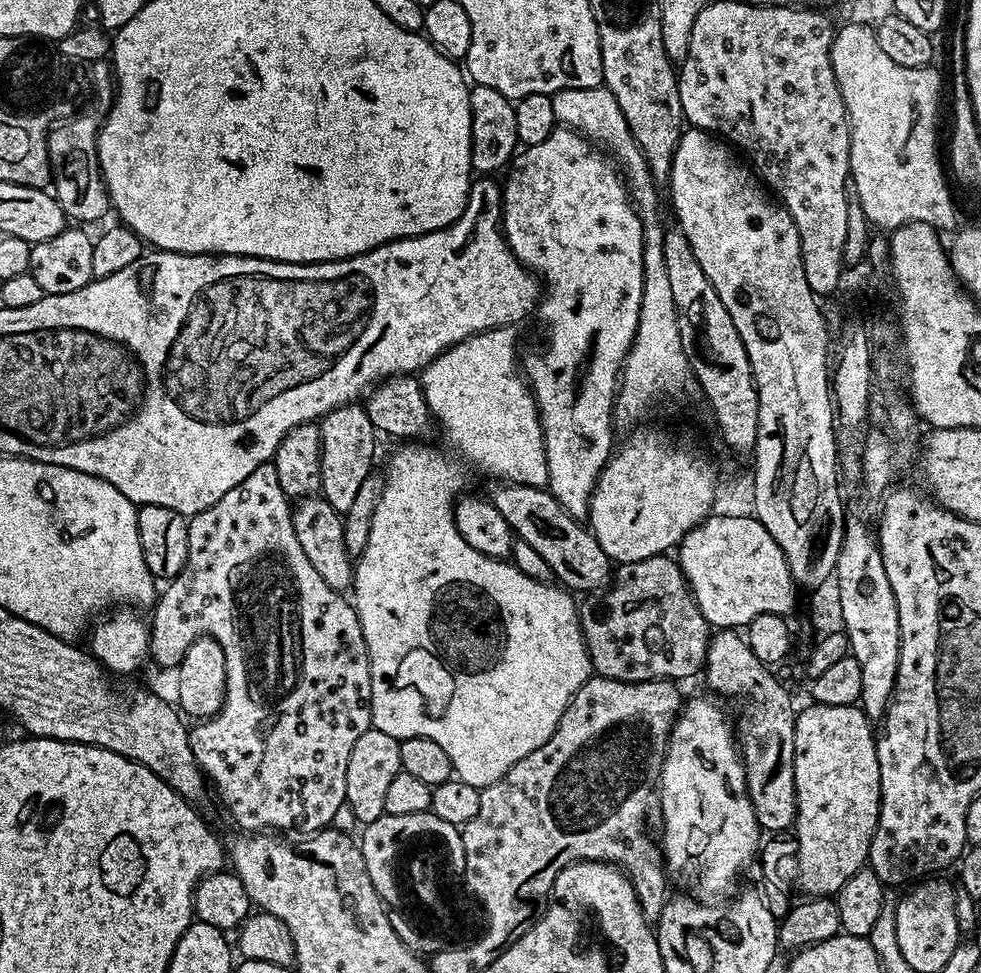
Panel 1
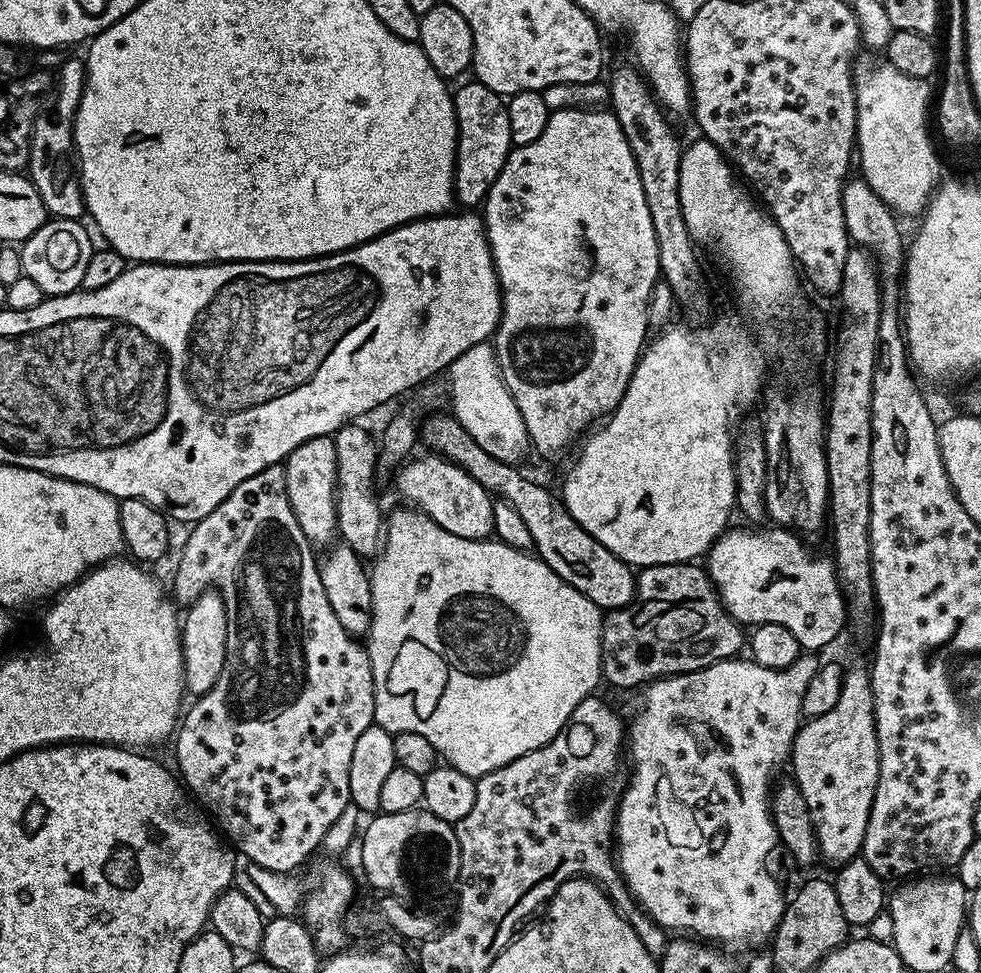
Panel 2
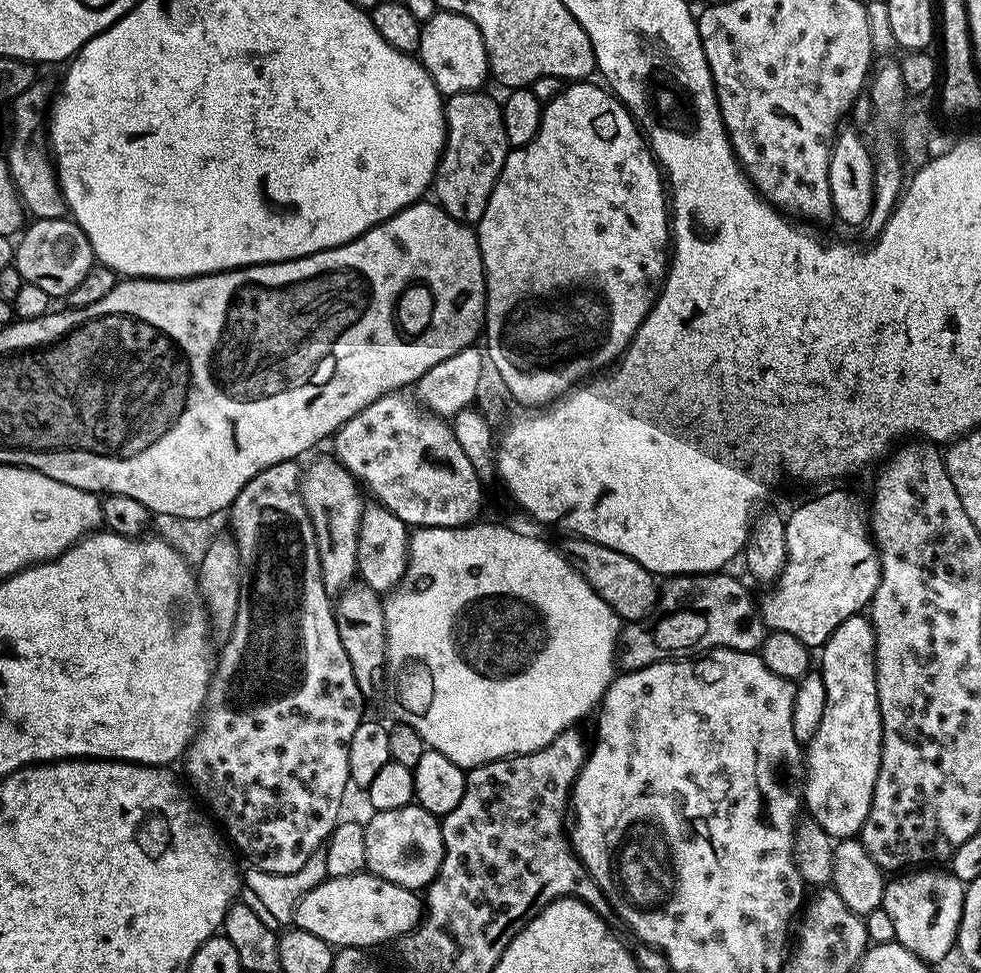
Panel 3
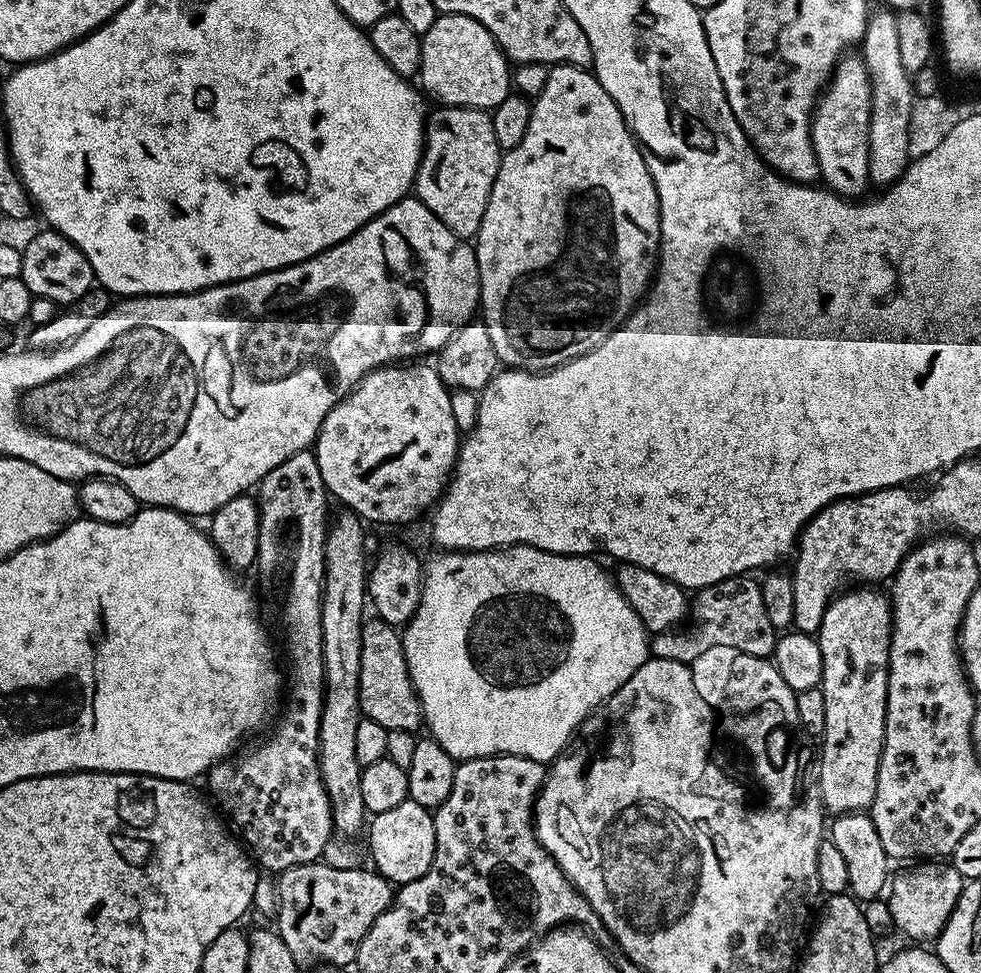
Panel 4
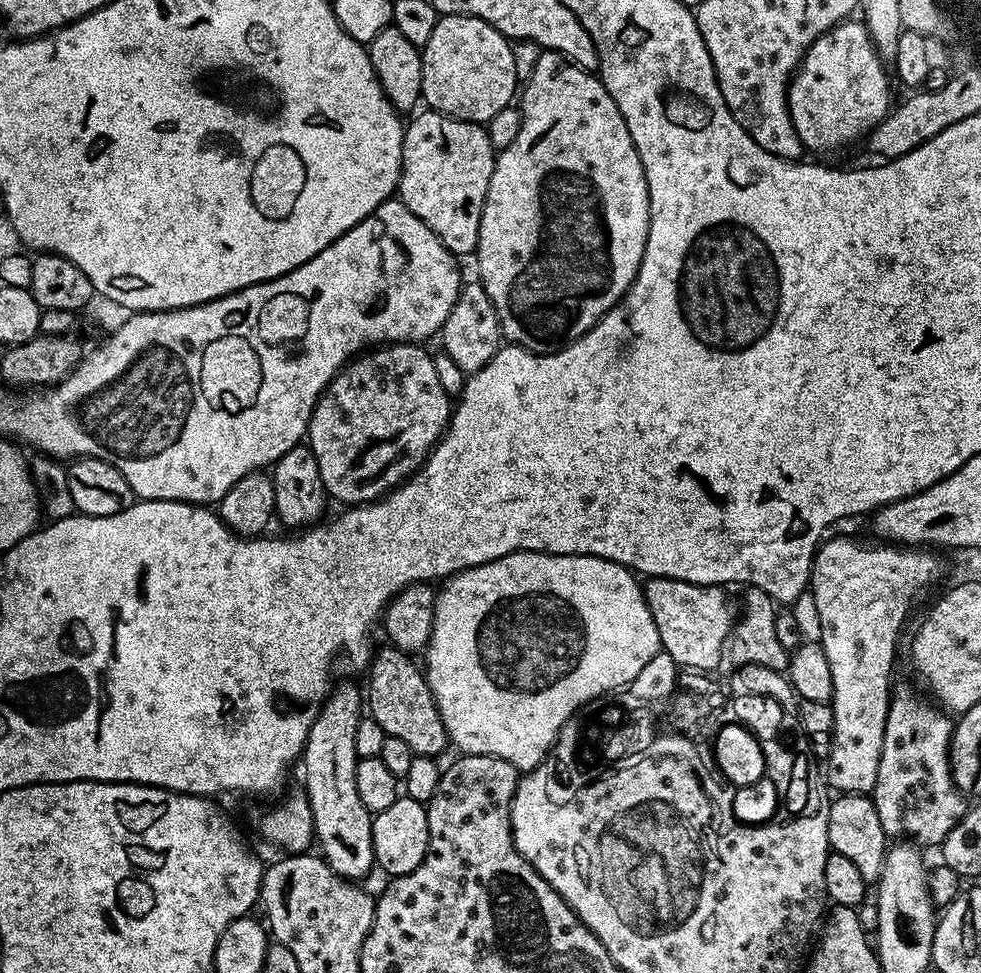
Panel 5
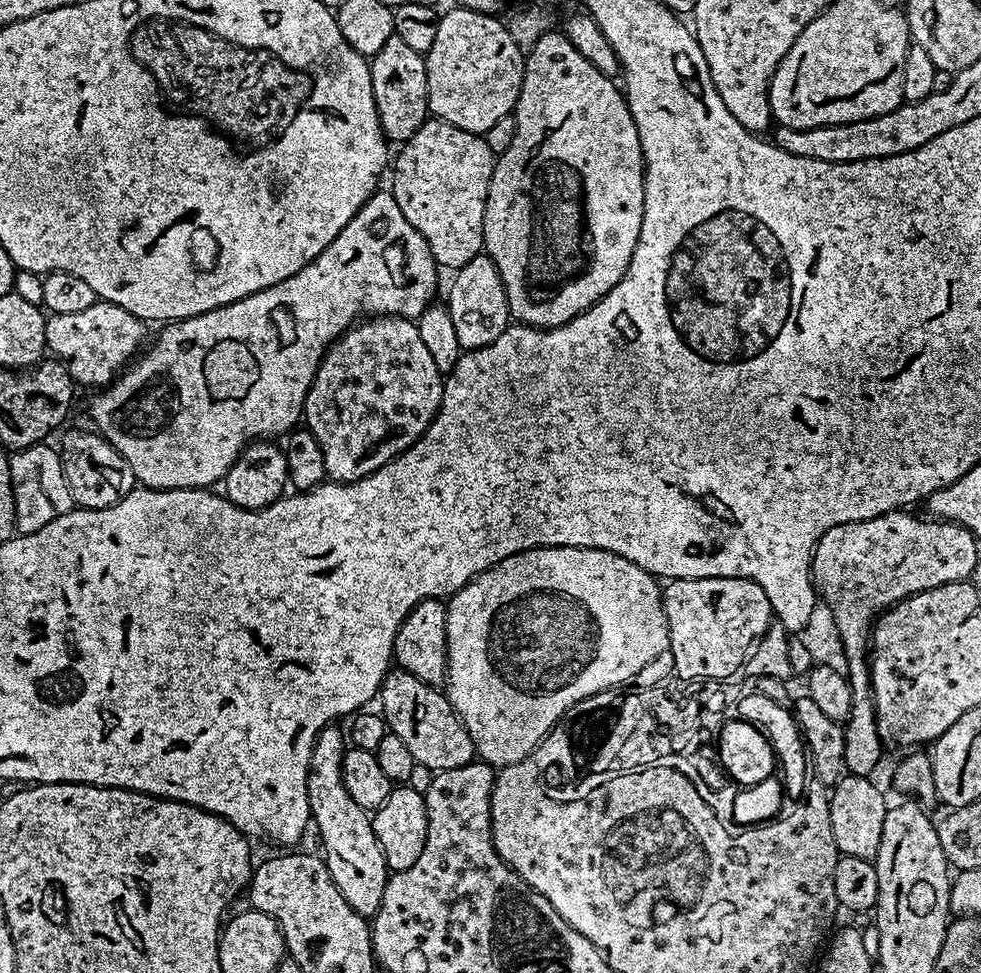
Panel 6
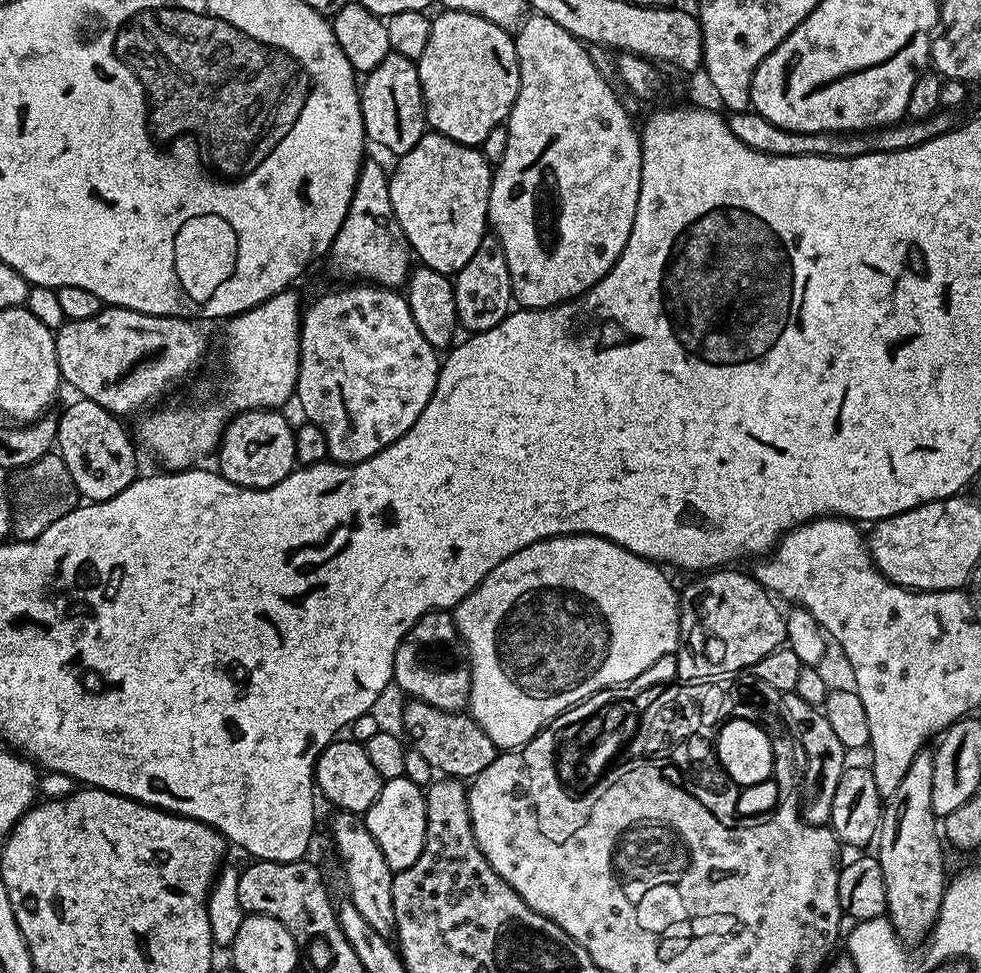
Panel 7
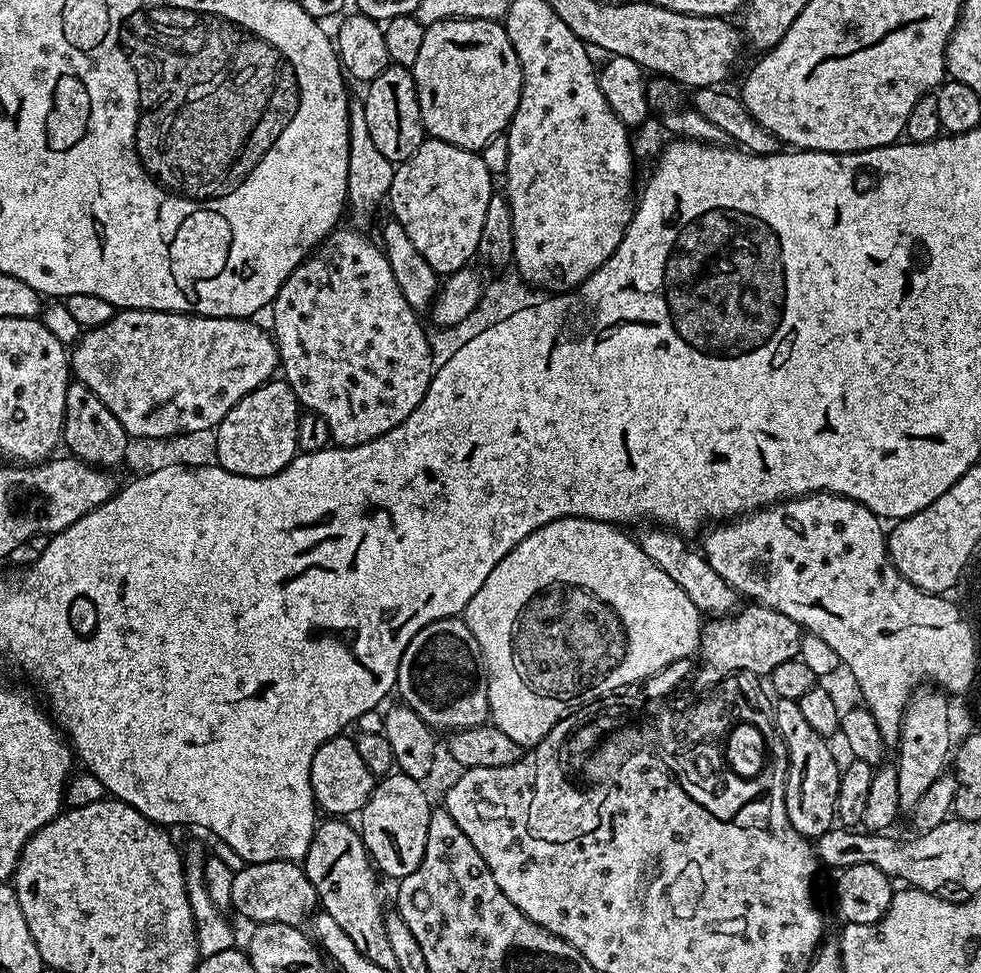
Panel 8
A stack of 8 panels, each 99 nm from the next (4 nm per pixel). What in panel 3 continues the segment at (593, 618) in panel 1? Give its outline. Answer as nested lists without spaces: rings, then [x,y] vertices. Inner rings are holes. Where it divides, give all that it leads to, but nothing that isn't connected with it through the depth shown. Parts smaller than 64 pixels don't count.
[[[727,571],[703,572],[700,576],[673,576],[663,581],[660,588],[660,598],[656,601],[656,611],[651,616],[647,616],[645,620],[633,620],[623,625],[620,638],[618,641],[618,664],[621,669],[631,670],[633,668],[645,668],[651,664],[657,664],[663,660],[687,660],[689,658],[699,657],[701,654],[711,653],[717,648],[733,648],[739,652],[759,653],[760,647],[764,645],[764,637],[766,635],[766,625],[764,618],[760,614],[757,597],[752,597],[748,593],[748,588],[736,576],[727,576]]]

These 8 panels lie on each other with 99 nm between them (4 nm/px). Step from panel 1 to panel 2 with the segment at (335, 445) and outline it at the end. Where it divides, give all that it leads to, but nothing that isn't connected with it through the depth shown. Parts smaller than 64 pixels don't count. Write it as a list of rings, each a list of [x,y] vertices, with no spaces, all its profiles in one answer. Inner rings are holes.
[[[353,422],[351,424],[343,424],[334,434],[334,439],[336,441],[336,461],[338,462],[338,470],[336,471],[336,478],[338,481],[338,503],[336,505],[336,531],[338,533],[339,539],[343,543],[350,546],[350,550],[354,550],[354,554],[358,554],[361,558],[372,558],[379,553],[382,547],[382,533],[386,527],[385,517],[382,515],[380,517],[380,504],[376,501],[376,488],[372,483],[377,483],[378,473],[376,470],[376,457],[378,455],[378,440],[375,435],[371,436],[366,429],[363,428],[363,423]]]

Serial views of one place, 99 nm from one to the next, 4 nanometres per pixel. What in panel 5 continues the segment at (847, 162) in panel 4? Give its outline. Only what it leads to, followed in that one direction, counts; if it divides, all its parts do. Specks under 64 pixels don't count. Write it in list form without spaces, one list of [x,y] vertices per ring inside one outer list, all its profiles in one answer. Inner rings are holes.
[[[849,18],[813,42],[788,86],[790,118],[801,144],[809,153],[828,152],[831,148],[852,144],[859,136],[860,139],[867,137],[877,124],[884,121],[893,103],[892,88],[888,85],[890,72],[884,68],[887,68],[885,61],[876,53],[867,26],[859,19]]]

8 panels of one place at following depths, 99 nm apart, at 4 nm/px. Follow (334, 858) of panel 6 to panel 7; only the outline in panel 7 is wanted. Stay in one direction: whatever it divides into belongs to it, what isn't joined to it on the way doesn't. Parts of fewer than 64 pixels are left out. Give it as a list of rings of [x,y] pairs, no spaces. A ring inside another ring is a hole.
[[[337,811],[335,815],[332,820],[332,840],[344,863],[344,880],[348,883],[347,899],[362,914],[362,918],[366,918],[366,922],[378,930],[378,934],[395,937],[393,870],[386,862],[382,850],[378,850],[378,842],[374,842],[370,830],[357,813]]]

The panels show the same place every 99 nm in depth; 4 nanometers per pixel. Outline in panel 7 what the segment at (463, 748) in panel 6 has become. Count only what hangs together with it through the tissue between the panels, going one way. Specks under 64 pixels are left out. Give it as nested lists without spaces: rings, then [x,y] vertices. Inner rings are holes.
[[[409,699],[407,703],[408,705],[404,708],[405,733],[403,732],[403,735],[407,737],[410,744],[410,739],[412,739],[411,747],[422,754],[422,758],[426,758],[426,762],[430,762],[430,766],[437,773],[448,778],[471,778],[482,774],[482,770],[486,770],[486,766],[490,766],[490,762],[494,762],[494,758],[498,755],[497,746],[490,740],[490,734],[486,734],[486,730],[482,730],[482,726],[478,726],[478,722],[472,719],[471,715],[464,712],[438,710],[421,700]]]

